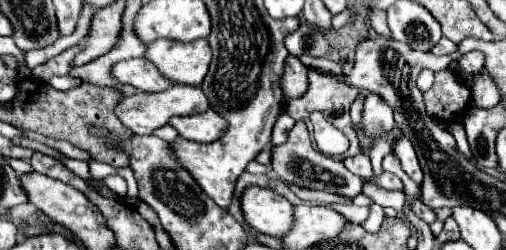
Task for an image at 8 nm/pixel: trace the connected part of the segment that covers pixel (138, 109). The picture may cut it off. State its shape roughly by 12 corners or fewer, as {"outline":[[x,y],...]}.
{"outline":[[171,86],[123,98],[117,118],[147,136],[173,116],[201,114],[199,86]]}

